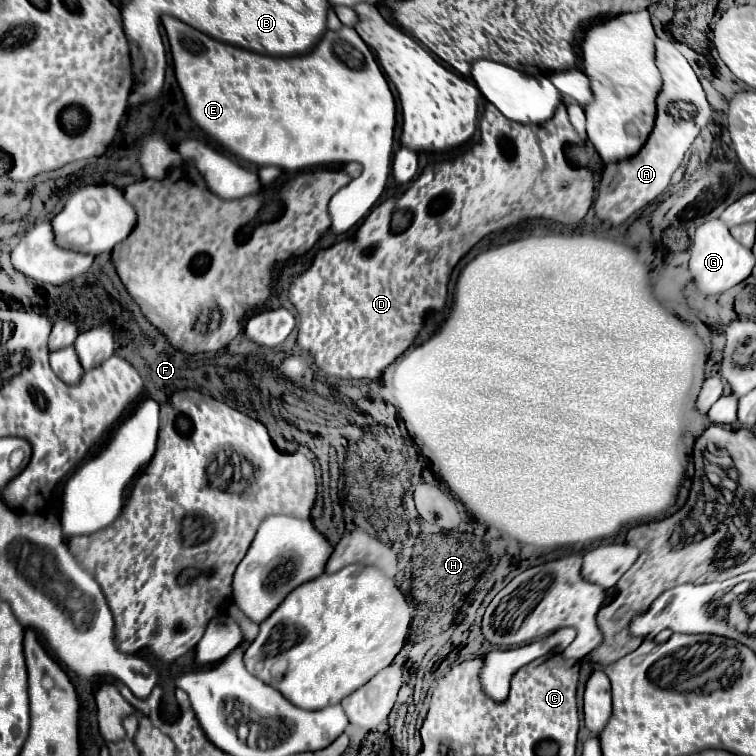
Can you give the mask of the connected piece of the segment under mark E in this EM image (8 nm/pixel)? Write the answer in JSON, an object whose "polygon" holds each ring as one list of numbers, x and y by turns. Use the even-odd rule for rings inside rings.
{"polygon":[[330,8,327,27,339,32,327,32,313,52,293,58,271,58,217,42,169,16,163,18,163,26,171,44,175,80,185,98,187,114,225,150,251,164,279,166,283,170,301,170,317,164,347,162,359,162,363,166,361,176,333,194,329,202,329,214,333,220,331,230,335,234,343,234,369,212,369,208,385,190,393,150,395,100,387,80,381,78,379,66,367,44,353,28,343,26,338,18,330,18,334,15,333,8]]}

